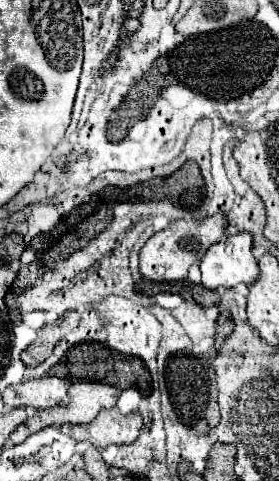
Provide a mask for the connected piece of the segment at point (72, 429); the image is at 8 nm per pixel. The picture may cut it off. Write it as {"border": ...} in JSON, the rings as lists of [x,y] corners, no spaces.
{"border":[[[118,407],[100,411],[98,417],[86,425],[64,423],[62,433],[74,437],[76,441],[90,441],[94,447],[104,449],[110,443],[132,443],[142,427],[140,413],[120,413]]]}

